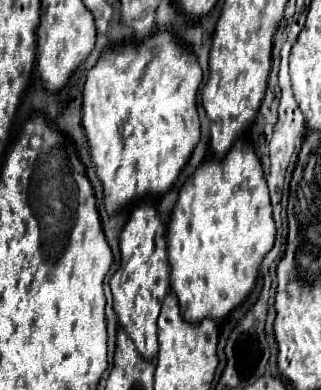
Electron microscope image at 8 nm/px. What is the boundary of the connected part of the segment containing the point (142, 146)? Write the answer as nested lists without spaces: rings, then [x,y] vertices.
[[[166,30],[156,32],[142,44],[130,44],[120,50],[106,50],[98,64],[88,72],[84,84],[82,126],[88,138],[96,174],[102,182],[108,214],[116,214],[130,202],[142,200],[144,196],[166,194],[172,188],[200,140],[200,118],[196,110],[200,82],[202,70],[196,56],[180,46]]]

